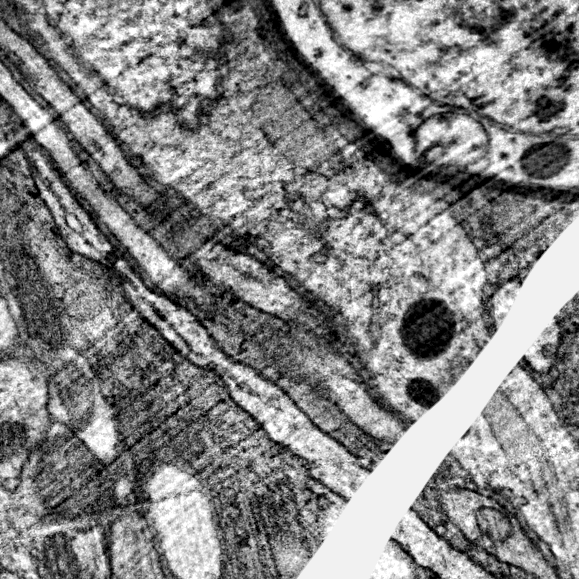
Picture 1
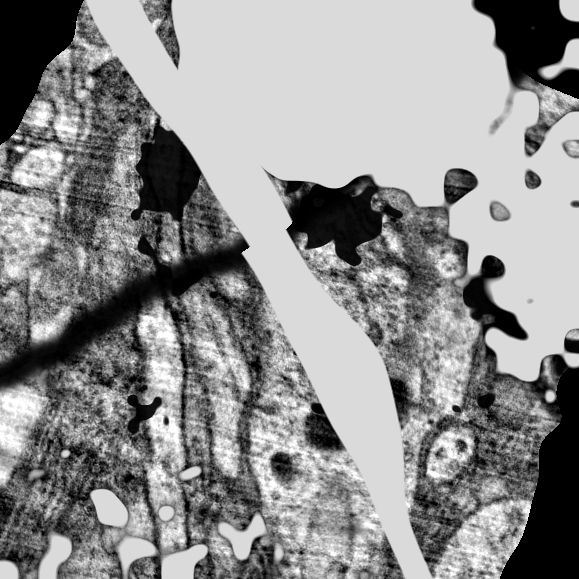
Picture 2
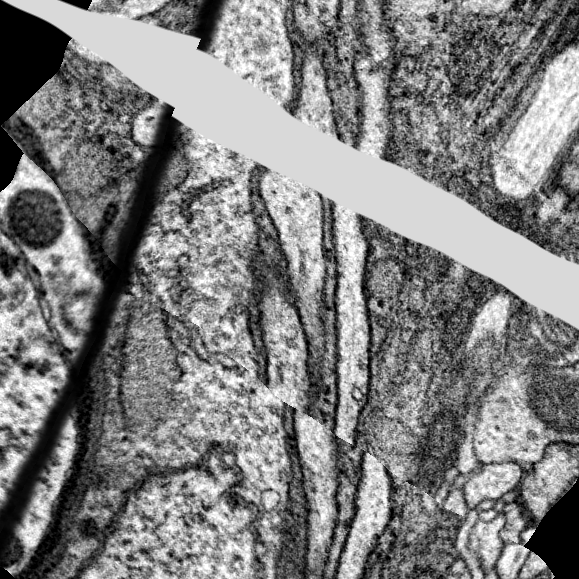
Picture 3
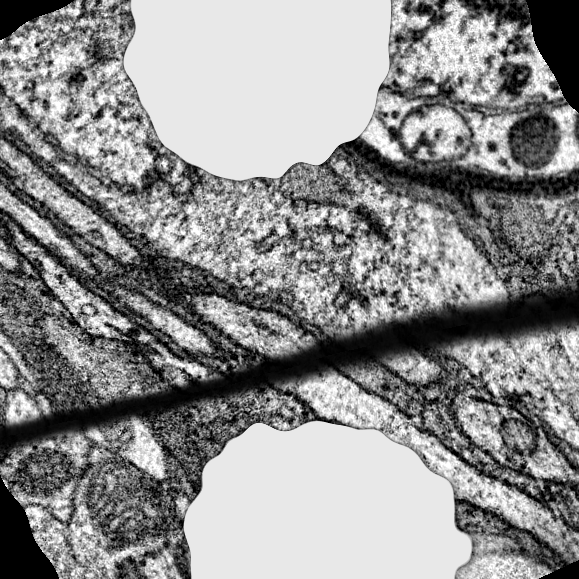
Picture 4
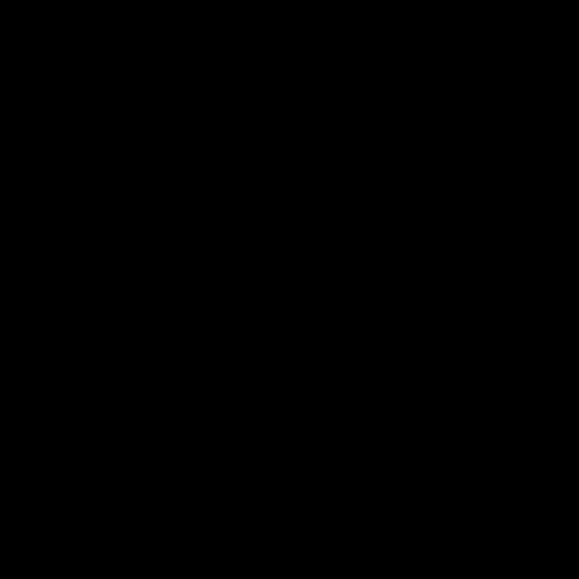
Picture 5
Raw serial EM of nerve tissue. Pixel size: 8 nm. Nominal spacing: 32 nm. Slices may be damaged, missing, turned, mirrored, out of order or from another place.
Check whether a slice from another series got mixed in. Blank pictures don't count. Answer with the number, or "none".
none

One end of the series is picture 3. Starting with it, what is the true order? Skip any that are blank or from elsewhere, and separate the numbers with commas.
3, 2, 4, 1

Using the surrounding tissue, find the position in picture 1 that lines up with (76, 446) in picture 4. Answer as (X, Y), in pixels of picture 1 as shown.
(38, 421)

